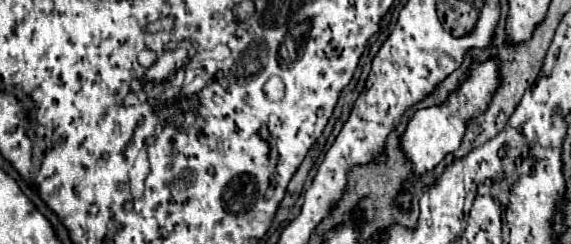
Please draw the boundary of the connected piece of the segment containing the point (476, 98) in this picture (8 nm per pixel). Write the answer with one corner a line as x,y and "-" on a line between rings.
490,59
486,63
472,65
470,79
464,81
460,85
460,89
456,93
452,93
444,105
430,107
430,109
420,109
420,111
414,113
412,121
408,123
406,133
402,135
402,149
404,149
406,157
414,163
416,173
432,171
444,159
446,153
456,151
460,147
464,131
466,131
466,121
486,111
486,107
492,99
492,93
496,91
498,85
500,85
498,61

